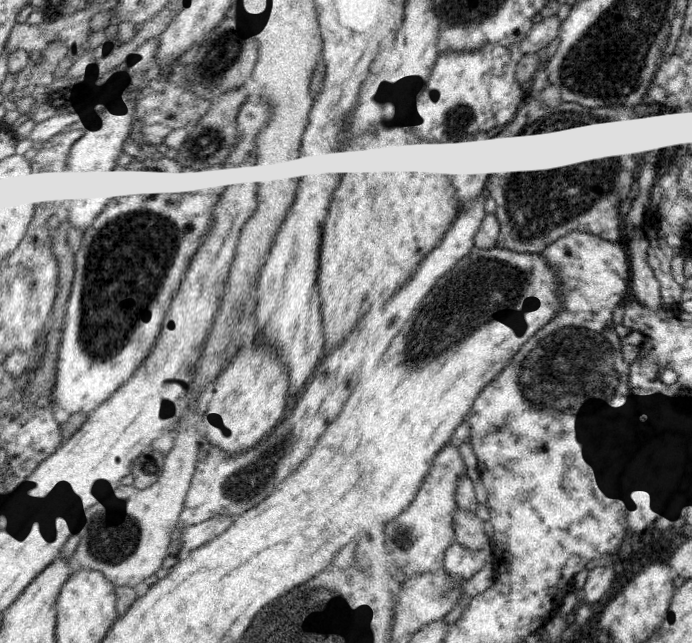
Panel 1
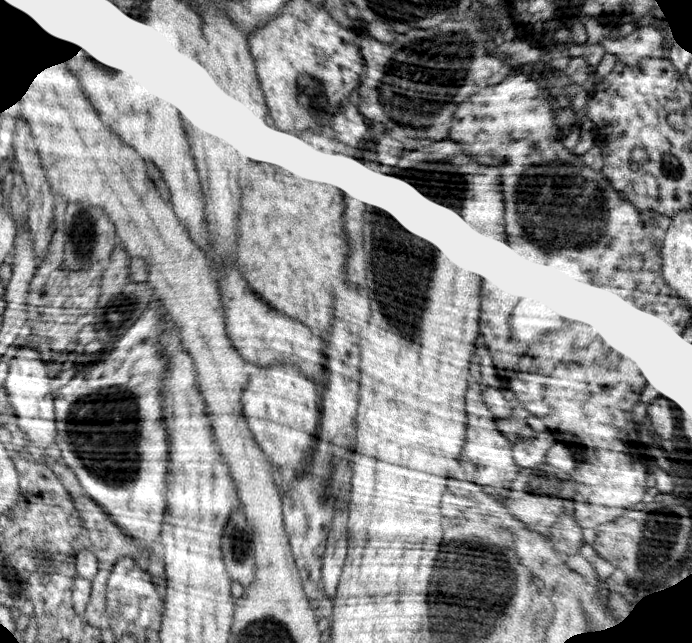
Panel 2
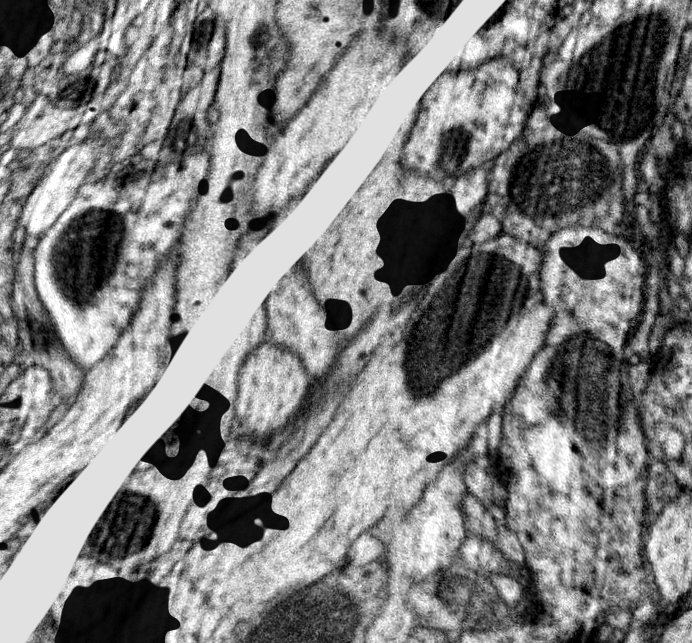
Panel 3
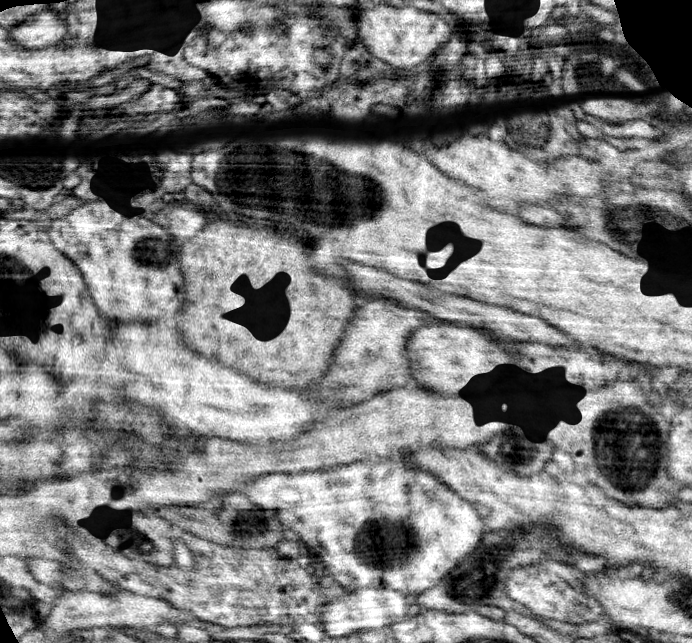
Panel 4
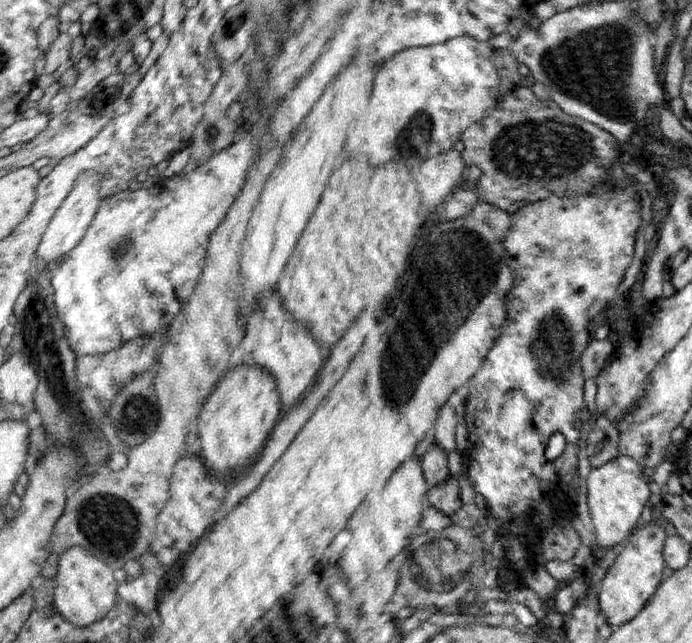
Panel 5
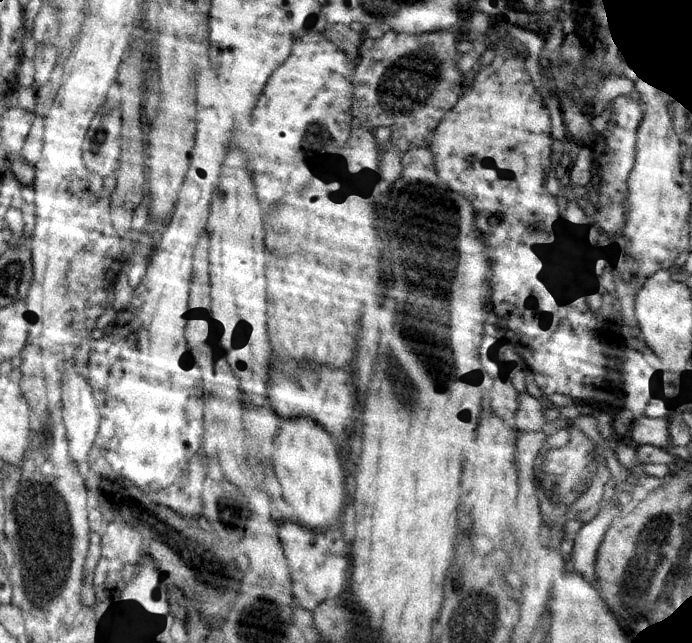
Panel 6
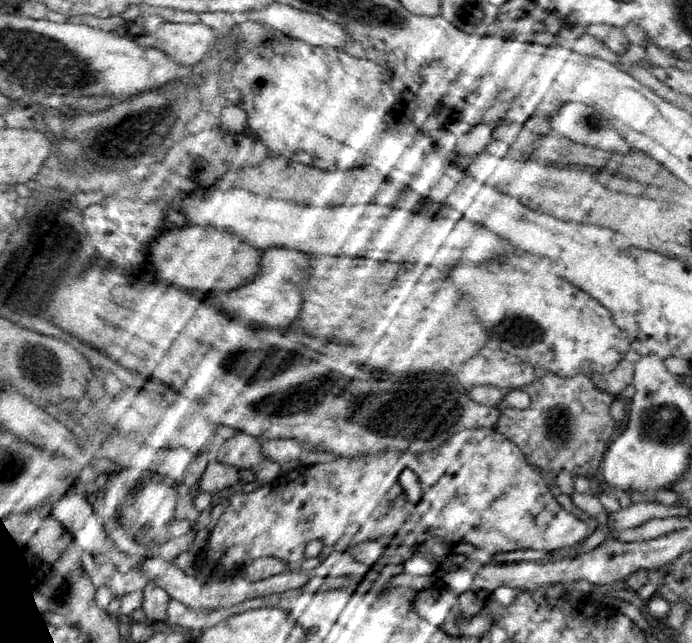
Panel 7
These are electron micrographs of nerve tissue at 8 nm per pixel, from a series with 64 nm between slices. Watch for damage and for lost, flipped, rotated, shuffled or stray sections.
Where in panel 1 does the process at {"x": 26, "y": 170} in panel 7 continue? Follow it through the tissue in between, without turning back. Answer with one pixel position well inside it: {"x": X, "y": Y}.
{"x": 88, "y": 607}

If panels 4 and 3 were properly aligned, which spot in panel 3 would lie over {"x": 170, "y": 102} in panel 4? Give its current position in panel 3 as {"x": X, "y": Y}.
{"x": 679, "y": 274}

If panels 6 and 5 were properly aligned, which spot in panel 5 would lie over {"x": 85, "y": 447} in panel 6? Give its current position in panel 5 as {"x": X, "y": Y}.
{"x": 45, "y": 261}

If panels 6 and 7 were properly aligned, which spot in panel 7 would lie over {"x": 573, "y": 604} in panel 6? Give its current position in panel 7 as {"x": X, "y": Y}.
{"x": 25, "y": 481}

